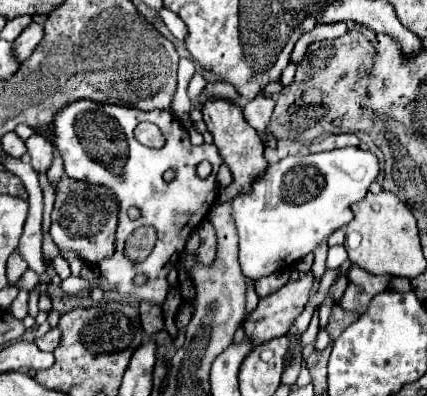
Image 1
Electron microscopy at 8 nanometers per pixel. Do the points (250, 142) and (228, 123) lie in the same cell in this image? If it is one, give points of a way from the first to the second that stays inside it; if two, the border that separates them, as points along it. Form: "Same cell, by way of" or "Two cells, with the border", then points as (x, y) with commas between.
Same cell, by way of (245, 136)

